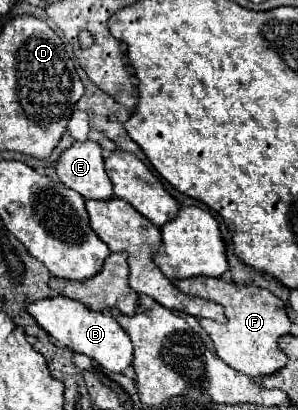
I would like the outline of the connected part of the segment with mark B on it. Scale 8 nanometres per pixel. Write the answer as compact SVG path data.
M62 295L38 299L26 307L26 311L36 319L36 323L50 333L56 341L74 353L84 353L108 371L122 373L132 363L132 341L124 329L110 317L110 313L96 313L86 309L80 301L66 299Z

